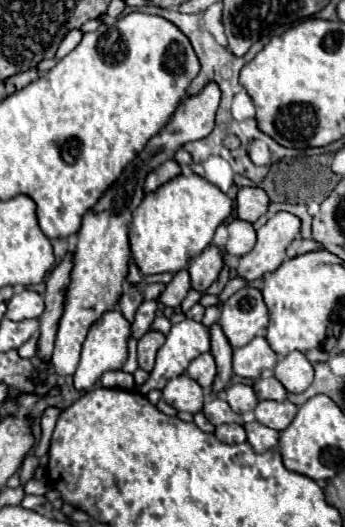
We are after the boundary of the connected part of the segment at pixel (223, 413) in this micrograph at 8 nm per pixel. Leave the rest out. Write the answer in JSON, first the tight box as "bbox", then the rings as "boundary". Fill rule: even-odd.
{"bbox":[203,398,243,426],"boundary":[[[215,398],[213,402],[207,402],[207,404],[203,406],[203,414],[205,414],[205,418],[207,418],[213,426],[231,424],[231,422],[243,424],[243,416],[237,414],[237,412],[233,412],[223,398]]]}

